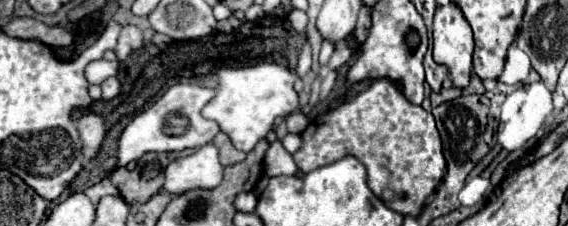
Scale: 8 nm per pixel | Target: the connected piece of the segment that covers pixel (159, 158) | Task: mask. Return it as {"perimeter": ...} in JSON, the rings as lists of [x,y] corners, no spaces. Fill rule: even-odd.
{"perimeter":[[[145,154],[133,172],[127,168],[115,168],[111,182],[127,204],[147,202],[155,192],[163,188],[163,172],[173,158],[175,154]]]}

